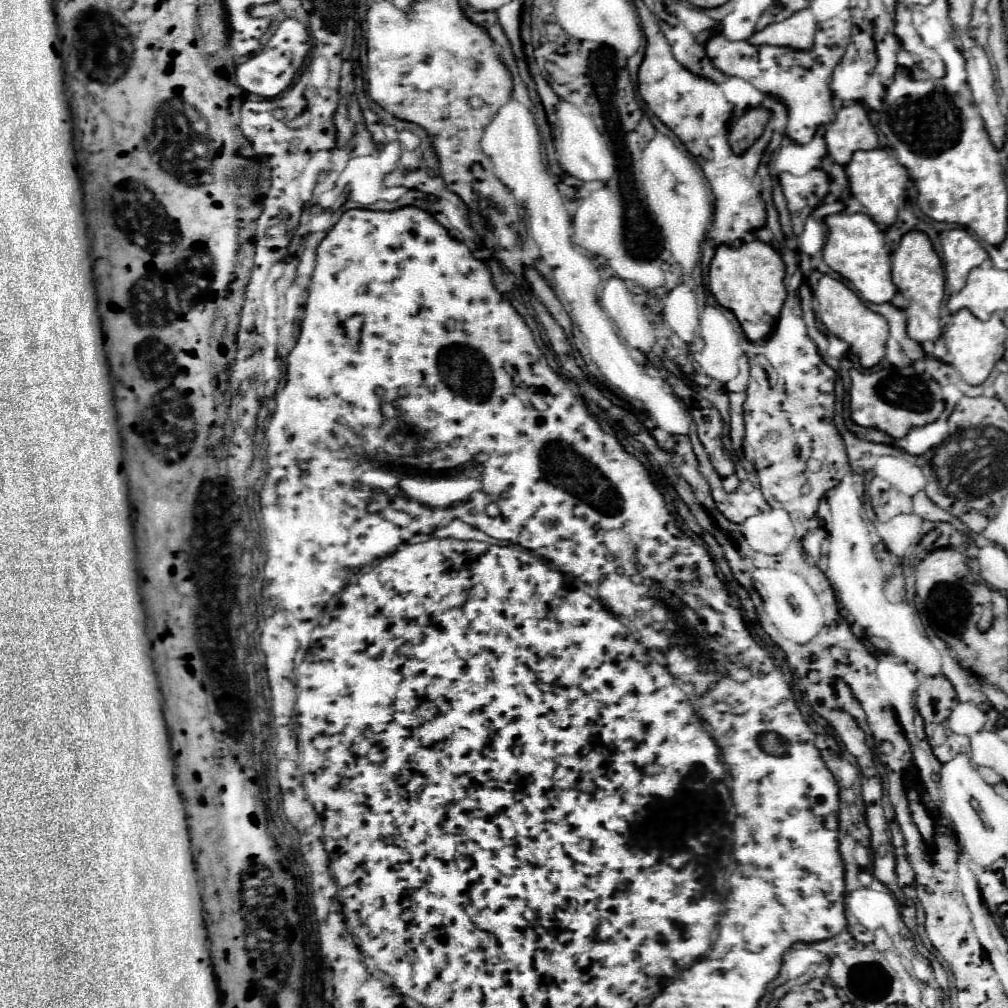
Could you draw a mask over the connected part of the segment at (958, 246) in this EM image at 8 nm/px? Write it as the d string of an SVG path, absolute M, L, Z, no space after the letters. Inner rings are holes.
M949 229L941 233L943 261L947 287L959 291L965 285L965 279L973 267L979 267L989 255L983 245L971 237L967 229Z

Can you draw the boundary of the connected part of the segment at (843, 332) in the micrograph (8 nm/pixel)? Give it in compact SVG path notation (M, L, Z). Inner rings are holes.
M823 275L819 279L817 289L813 291L813 299L815 299L815 313L821 319L821 323L835 337L851 345L851 351L859 355L859 361L863 367L875 367L883 359L885 343L889 337L889 325L887 325L887 319L883 319L883 315L867 309L863 301L843 281L833 279L829 275Z

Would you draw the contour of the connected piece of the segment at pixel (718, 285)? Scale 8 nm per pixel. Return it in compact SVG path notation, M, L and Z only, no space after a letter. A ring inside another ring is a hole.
M753 239L737 249L729 245L717 247L709 271L709 289L719 305L735 313L747 339L757 341L771 333L775 325L775 315L779 315L777 311L781 311L785 303L787 289L783 285L783 279L785 263L781 259L781 253L777 253L775 247L769 243Z

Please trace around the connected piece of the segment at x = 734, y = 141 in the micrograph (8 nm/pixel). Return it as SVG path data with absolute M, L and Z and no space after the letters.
M763 107L747 109L737 119L737 123L733 125L733 129L729 131L731 149L737 155L743 155L763 135L763 129L765 129L767 121L769 121L769 111L765 111Z

